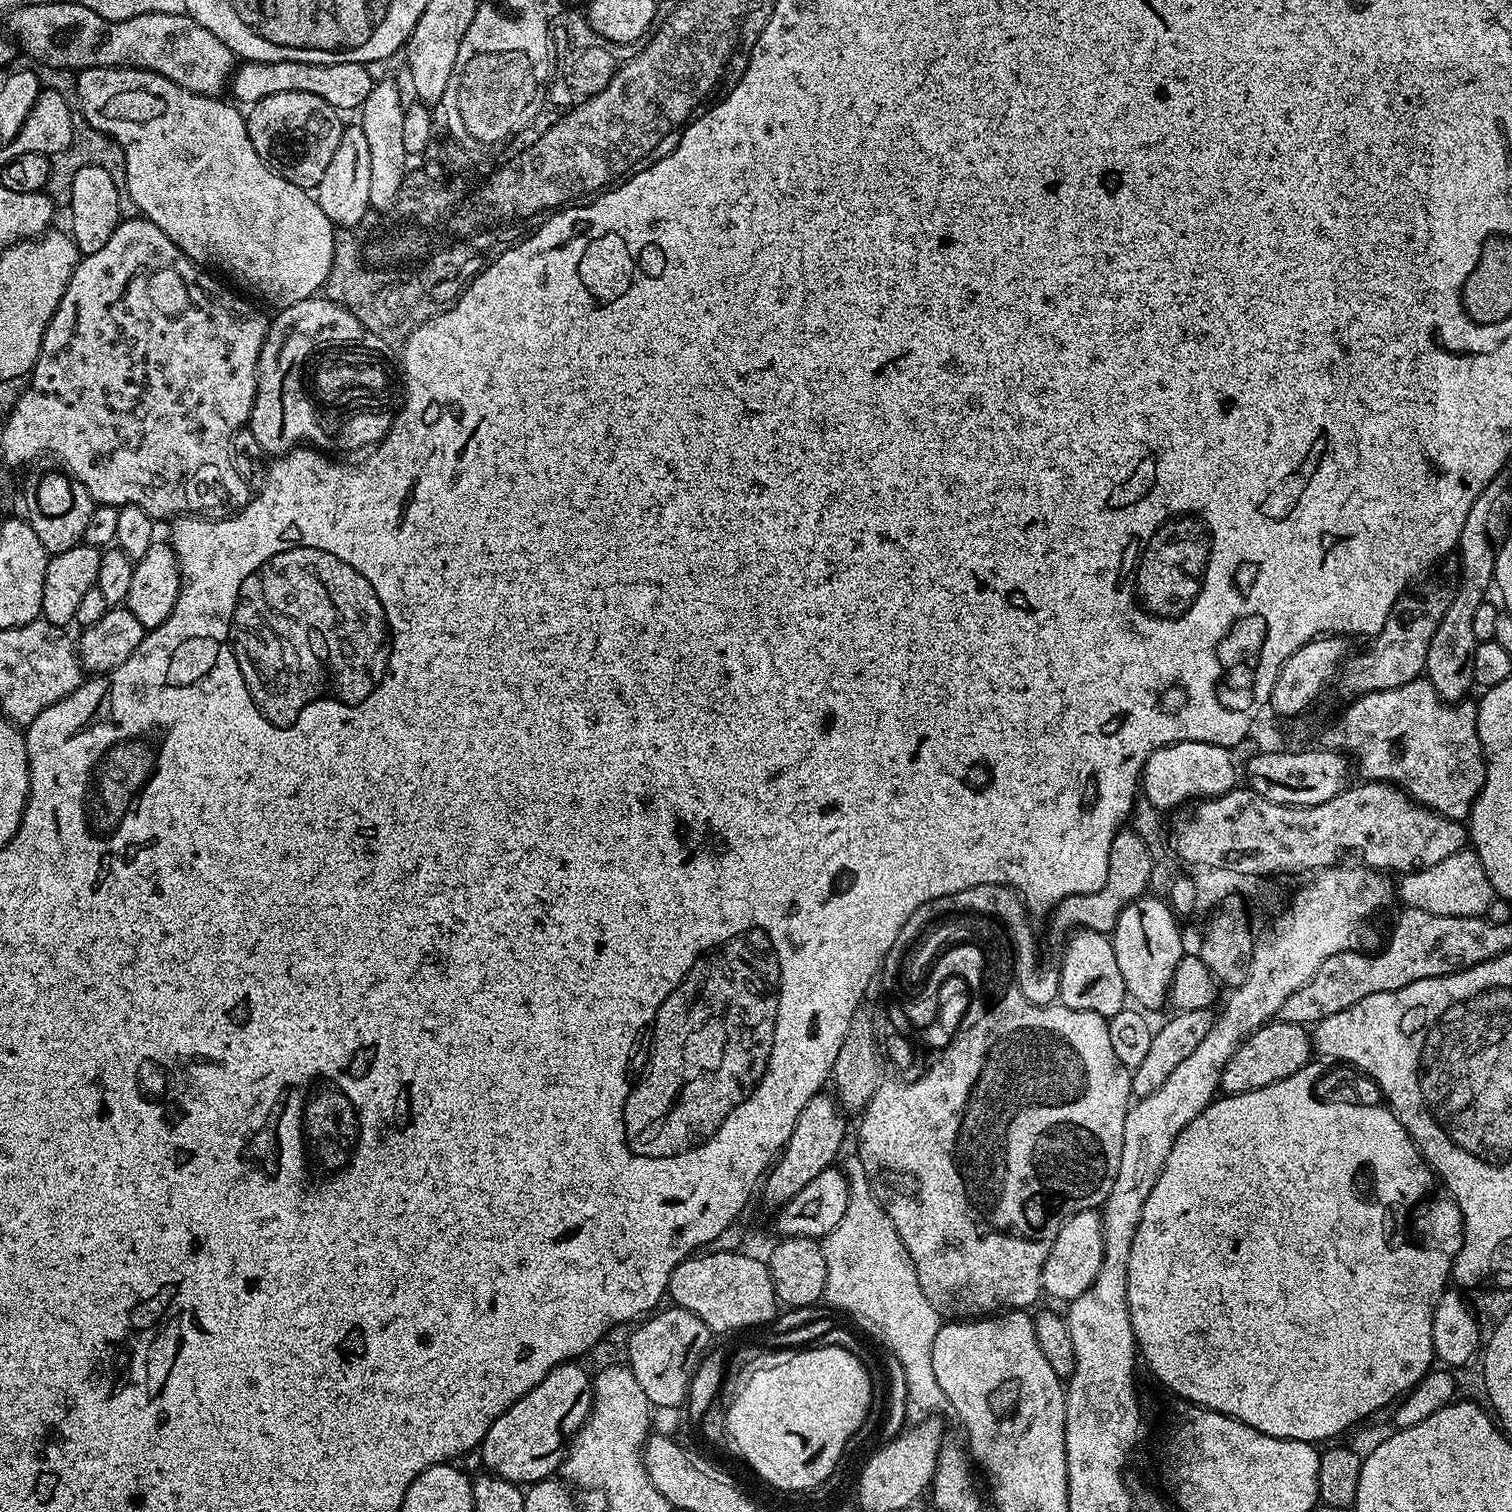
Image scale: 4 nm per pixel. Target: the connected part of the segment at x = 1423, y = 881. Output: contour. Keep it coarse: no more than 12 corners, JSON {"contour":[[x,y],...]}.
{"contour":[[1475,851],[1399,877],[1409,908],[1484,916],[1494,889]]}

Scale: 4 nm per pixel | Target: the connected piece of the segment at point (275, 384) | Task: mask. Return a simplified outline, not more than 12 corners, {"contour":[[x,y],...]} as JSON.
{"contour":[[317,294],[271,317],[252,413],[280,420],[306,353],[365,338],[362,322]]}

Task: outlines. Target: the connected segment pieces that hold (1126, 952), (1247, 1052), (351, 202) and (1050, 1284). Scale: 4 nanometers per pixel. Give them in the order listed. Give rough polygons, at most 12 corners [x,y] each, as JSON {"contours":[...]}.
{"contours":[[[1145,895],[1110,933],[1128,996],[1165,1007],[1186,954],[1173,909]],[[1263,1024],[1226,1062],[1220,1092],[1246,1094],[1313,1059],[1309,1029]],[[345,127],[315,198],[337,229],[370,212],[370,146]],[[1100,1212],[1060,1225],[1041,1289],[1071,1302],[1103,1257]]]}

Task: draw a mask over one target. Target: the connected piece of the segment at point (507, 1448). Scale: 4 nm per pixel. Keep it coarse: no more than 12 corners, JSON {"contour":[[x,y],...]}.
{"contour":[[580,1362],[551,1368],[490,1426],[478,1455],[531,1486],[592,1413]]}

